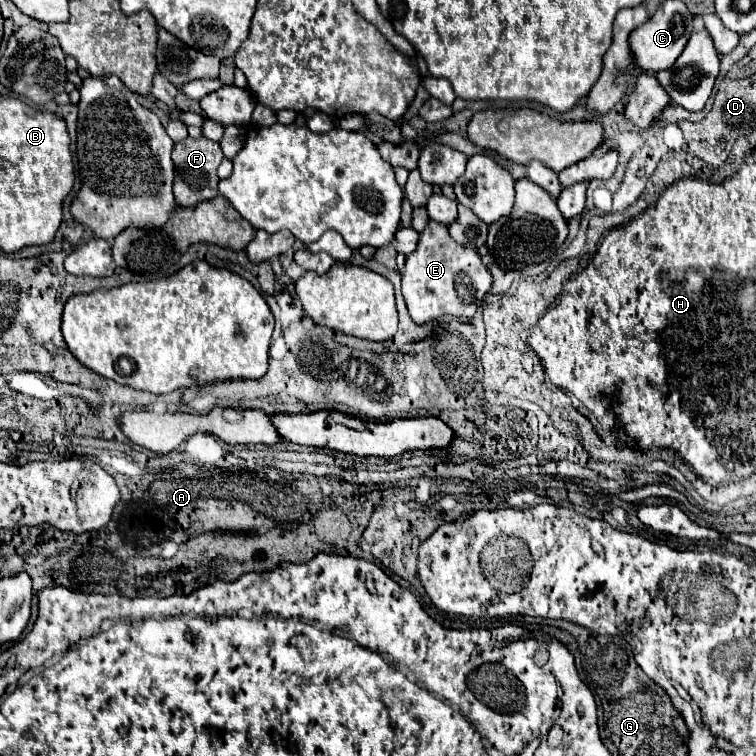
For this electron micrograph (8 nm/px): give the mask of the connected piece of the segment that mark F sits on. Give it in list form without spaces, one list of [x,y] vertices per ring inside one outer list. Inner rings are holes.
[[[206,136],[200,138],[186,138],[182,142],[174,142],[174,152],[172,152],[172,160],[174,160],[174,198],[176,204],[180,206],[194,206],[200,200],[210,200],[218,196],[218,176],[216,170],[222,162],[224,154],[220,150],[218,142],[208,140]]]

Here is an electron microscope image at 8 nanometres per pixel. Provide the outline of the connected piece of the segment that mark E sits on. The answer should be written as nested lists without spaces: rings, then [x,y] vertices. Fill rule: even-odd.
[[[428,220],[426,228],[420,232],[416,250],[406,256],[402,272],[402,294],[412,320],[418,324],[426,324],[440,316],[470,320],[490,286],[492,276],[482,264],[478,252],[454,242],[444,224]]]

